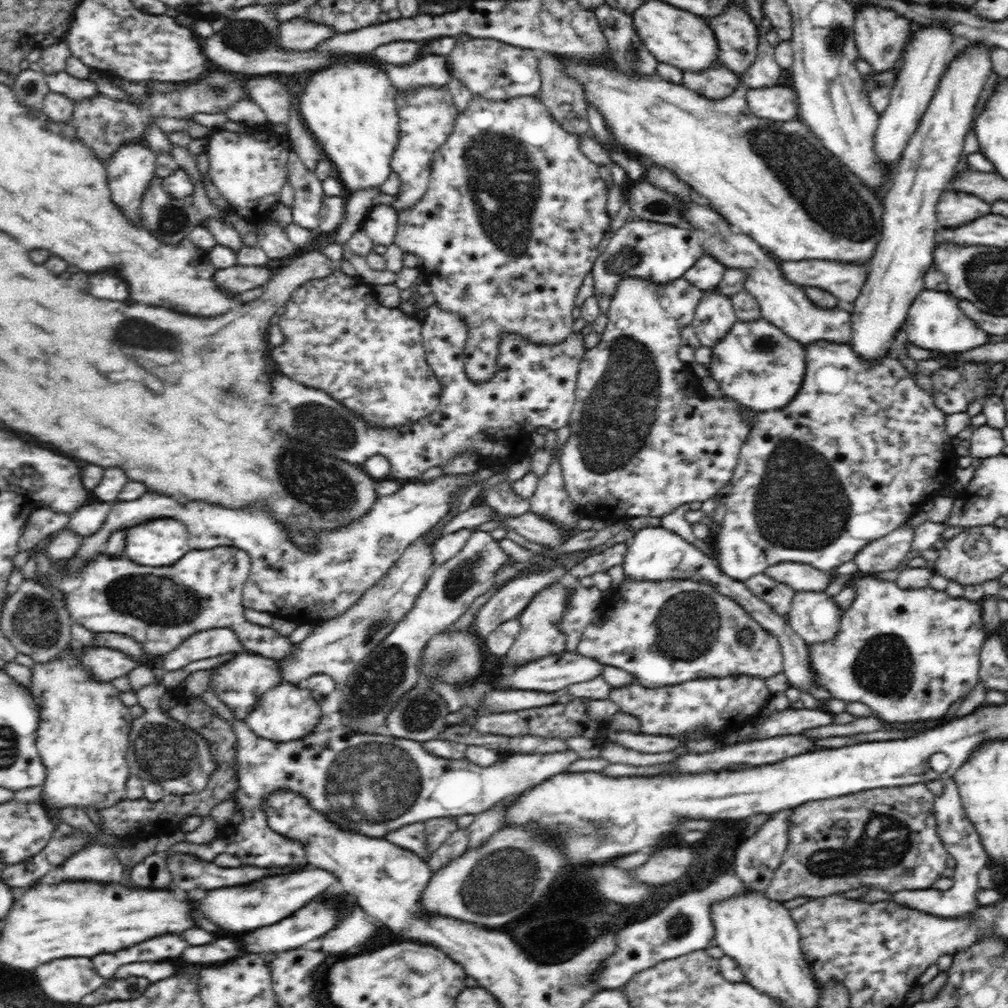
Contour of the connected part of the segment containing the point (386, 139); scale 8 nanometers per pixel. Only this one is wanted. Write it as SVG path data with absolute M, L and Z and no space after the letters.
M349 55L354 60L336 63L309 76L306 87L300 96L300 116L308 130L316 137L327 159L337 170L337 178L351 194L358 189L373 189L389 178L392 154L396 152L399 133L399 118L395 103L395 87L377 61L362 60Z

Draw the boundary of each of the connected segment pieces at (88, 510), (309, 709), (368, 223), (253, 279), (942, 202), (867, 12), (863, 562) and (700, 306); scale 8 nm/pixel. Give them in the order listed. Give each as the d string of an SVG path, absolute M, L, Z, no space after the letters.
M96 501L93 504L79 507L71 515L66 528L85 537L97 534L98 530L101 530L104 522L106 522L112 506L113 503Z
M288 682L280 683L276 687L269 688L258 699L245 721L260 738L276 742L298 740L312 732L322 718L319 703L318 696L308 688L299 688L297 684Z
M392 205L373 206L363 222L363 231L373 244L388 246L394 242L397 229L397 212Z
M234 265L216 270L213 279L227 294L239 295L267 283L272 276L268 265Z
M946 189L938 200L937 220L941 228L956 228L990 213L990 203L962 191Z
M860 5L855 10L854 33L860 59L870 63L873 74L894 68L903 56L911 29L916 24L908 17L897 14L894 9L882 6Z
M903 524L880 540L870 541L858 554L853 562L863 575L890 572L896 570L903 558L911 550L916 528Z
M719 290L703 292L702 301L698 301L694 311L692 326L695 334L704 346L714 346L722 340L731 326L737 321L731 298Z

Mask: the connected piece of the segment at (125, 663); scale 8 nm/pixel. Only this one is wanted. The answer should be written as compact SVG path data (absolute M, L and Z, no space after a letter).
M84 647L80 663L88 669L94 679L102 682L112 681L138 667L138 661L126 653L108 647Z

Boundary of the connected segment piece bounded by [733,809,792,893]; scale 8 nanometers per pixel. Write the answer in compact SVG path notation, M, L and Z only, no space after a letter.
M784 809L772 813L768 820L760 826L760 830L755 832L735 850L734 869L739 879L746 884L748 889L764 893L770 884L774 871L781 863L782 857L788 842L788 826L790 826L790 814L792 809Z

